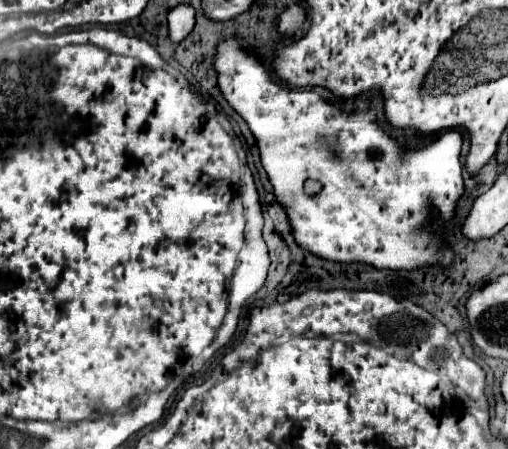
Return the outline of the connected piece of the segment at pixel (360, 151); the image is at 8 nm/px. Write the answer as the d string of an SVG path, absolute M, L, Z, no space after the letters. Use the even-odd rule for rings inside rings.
M234 39L218 45L214 67L218 71L218 83L226 101L244 117L258 141L262 165L274 185L278 201L288 207L294 237L302 247L328 261L360 261L380 269L390 267L410 271L422 265L452 263L454 255L444 247L442 235L436 231L436 227L424 231L424 221L428 219L428 209L432 205L438 207L444 221L450 219L454 215L454 205L464 191L460 163L462 135L458 131L446 131L422 151L402 153L400 143L378 127L370 109L346 115L312 89L290 89L276 83L268 69L252 55L246 55ZM308 179L320 181L322 189L318 193L308 193L304 189Z

